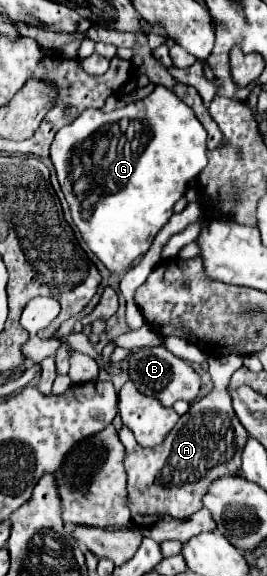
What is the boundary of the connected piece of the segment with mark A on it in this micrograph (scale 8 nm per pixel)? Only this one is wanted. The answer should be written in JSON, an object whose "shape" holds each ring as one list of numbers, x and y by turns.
{"shape":[[227,355,227,357,209,357,209,371,211,379,215,383,215,389,205,395,201,401,191,403,189,411,181,415,175,429,169,431,165,441,157,447,141,447,129,427,121,427,119,439,127,453,125,453,125,471,127,471,127,487,129,487,129,509,131,517,143,517,143,527,151,527,151,523,157,523,161,517,171,515,177,519,187,519,189,515,197,513,203,507,203,495,207,493,209,485,225,475,241,475,241,453,247,443,247,431,239,423,233,405,231,395,227,391,229,377,235,369,243,365,241,355]]}

